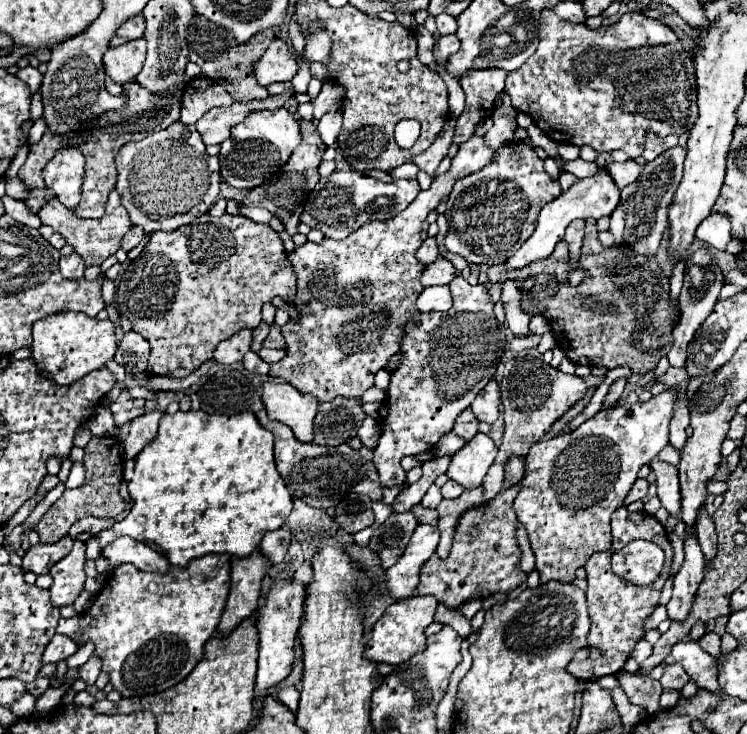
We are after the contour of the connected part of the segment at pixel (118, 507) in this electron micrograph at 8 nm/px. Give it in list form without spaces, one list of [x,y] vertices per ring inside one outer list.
[[[91,438],[91,442],[85,446],[87,454],[83,464],[91,466],[97,464],[93,468],[93,472],[87,472],[85,482],[79,488],[73,490],[65,490],[63,496],[43,514],[43,518],[39,520],[39,524],[35,526],[35,532],[39,532],[41,542],[45,544],[53,544],[59,538],[65,536],[65,532],[71,528],[71,524],[79,518],[85,516],[99,516],[99,518],[115,518],[117,514],[121,514],[127,506],[127,502],[121,498],[119,494],[119,484],[123,478],[123,458],[119,452],[119,444],[115,438]]]

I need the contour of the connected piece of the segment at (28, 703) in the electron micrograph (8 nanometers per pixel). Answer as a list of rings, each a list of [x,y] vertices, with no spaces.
[[[25,694],[13,704],[10,710],[19,718],[31,716],[33,710],[35,710],[35,696],[33,694]]]

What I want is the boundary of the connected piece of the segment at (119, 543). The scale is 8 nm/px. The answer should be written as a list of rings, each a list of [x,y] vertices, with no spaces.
[[[121,536],[121,538],[113,540],[111,544],[107,544],[103,548],[103,554],[109,558],[111,570],[125,562],[135,564],[139,570],[145,570],[145,572],[169,572],[169,568],[171,568],[167,556],[153,550],[145,542],[131,540],[129,536]]]

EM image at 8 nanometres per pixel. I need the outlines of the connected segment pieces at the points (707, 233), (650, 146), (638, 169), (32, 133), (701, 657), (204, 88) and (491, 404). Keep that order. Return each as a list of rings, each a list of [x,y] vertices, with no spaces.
[[[711,212],[711,214],[699,224],[699,228],[697,228],[697,238],[723,252],[723,250],[725,250],[725,244],[727,244],[729,238],[731,238],[731,220],[727,220],[727,216],[723,216],[723,214]]]
[[[647,136],[645,144],[643,144],[643,154],[641,154],[641,156],[643,156],[647,162],[651,162],[651,160],[657,158],[661,152],[665,152],[665,150],[669,150],[669,148],[673,148],[673,146],[677,146],[677,142],[679,142],[677,136],[667,136],[667,138]]]
[[[625,160],[625,162],[611,162],[609,166],[609,174],[613,176],[615,184],[619,188],[625,188],[627,184],[635,182],[639,178],[639,174],[643,172],[643,164],[635,162],[635,160]]]
[[[39,118],[39,120],[33,122],[33,126],[29,130],[29,140],[27,140],[29,146],[35,144],[35,142],[39,142],[39,138],[43,136],[43,132],[45,132],[45,122],[43,122],[43,118]]]
[[[685,638],[677,642],[671,650],[671,656],[677,664],[681,664],[687,670],[687,674],[697,682],[699,688],[705,688],[711,692],[719,690],[717,668],[715,668],[717,658],[703,652],[695,640]]]
[[[199,76],[195,80],[189,80],[183,90],[179,122],[187,126],[195,124],[207,110],[215,106],[231,106],[231,104],[233,98],[225,92],[225,88],[219,82],[207,76]]]
[[[489,380],[489,384],[479,392],[479,396],[473,400],[471,410],[477,420],[493,424],[499,418],[499,384],[497,380]]]

